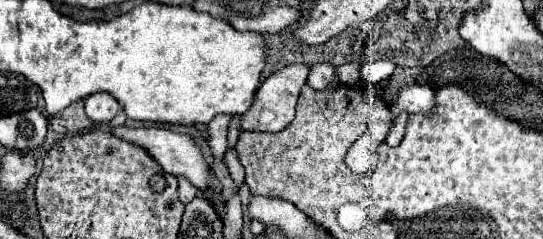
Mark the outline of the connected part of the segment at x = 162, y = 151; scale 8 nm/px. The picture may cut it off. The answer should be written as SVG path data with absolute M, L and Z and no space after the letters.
M109 126L109 132L113 136L119 136L121 140L127 140L131 144L139 144L139 148L143 148L147 154L153 156L153 160L157 160L157 164L163 168L163 172L173 174L173 176L185 176L187 180L191 180L197 188L205 188L209 186L209 170L207 164L201 156L199 146L195 144L193 138L185 136L185 134L177 134L171 130L161 130L161 128L127 128L127 126Z

